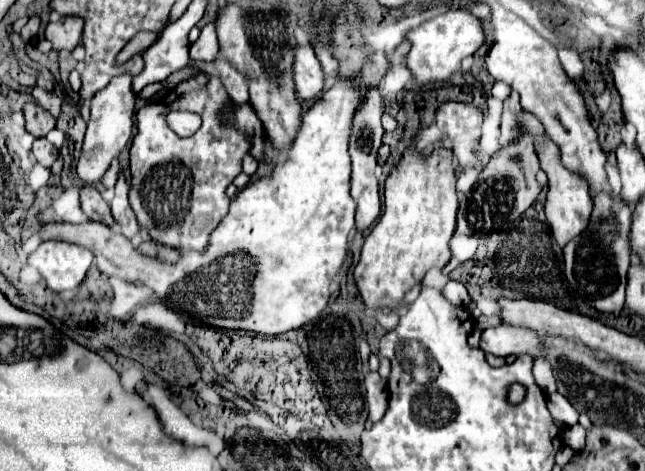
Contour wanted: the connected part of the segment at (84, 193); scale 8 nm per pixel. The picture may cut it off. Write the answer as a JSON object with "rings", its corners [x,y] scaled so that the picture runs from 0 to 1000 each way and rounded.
{"rings":[[[133,395],[124,403],[124,429],[127,429],[127,446],[140,467],[152,467],[164,480],[177,476],[177,463],[171,454],[171,437],[161,429],[161,420],[155,416],[155,408],[143,395]]]}

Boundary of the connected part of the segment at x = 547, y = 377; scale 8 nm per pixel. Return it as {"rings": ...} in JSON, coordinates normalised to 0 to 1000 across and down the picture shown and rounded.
{"rings":[[[828,764],[828,807],[831,815],[847,832],[847,837],[859,837],[862,832],[862,798],[859,798],[859,781],[847,769],[847,764]]]}

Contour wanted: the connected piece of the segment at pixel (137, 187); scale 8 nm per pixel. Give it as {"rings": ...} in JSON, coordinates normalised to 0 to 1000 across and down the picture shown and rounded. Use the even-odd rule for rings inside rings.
{"rings":[[[307,157],[307,161],[298,161],[285,174],[279,174],[273,187],[267,187],[254,212],[242,217],[242,221],[226,221],[214,234],[214,242],[211,242],[214,285],[208,289],[208,301],[202,314],[202,365],[205,365],[202,437],[214,463],[217,484],[229,493],[236,514],[270,527],[279,539],[288,531],[313,531],[322,518],[326,493],[353,454],[357,420],[350,416],[347,403],[375,365],[375,335],[381,327],[388,327],[384,285],[366,268],[360,246],[350,242],[360,225],[363,225],[363,217],[353,204],[353,195],[338,161]],[[270,229],[304,238],[313,251],[313,268],[307,272],[307,280],[301,289],[276,293],[260,272],[254,246]]]}

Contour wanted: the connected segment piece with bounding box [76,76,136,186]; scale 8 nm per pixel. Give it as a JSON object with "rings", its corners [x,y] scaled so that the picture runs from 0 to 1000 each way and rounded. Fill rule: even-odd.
{"rings":[[[202,161],[174,166],[171,178],[164,187],[158,187],[155,195],[149,195],[149,204],[143,208],[143,242],[140,242],[140,259],[136,259],[136,276],[133,276],[133,293],[130,293],[127,331],[118,352],[121,378],[130,391],[146,395],[146,391],[158,386],[174,340],[189,327],[189,318],[195,314],[195,306],[205,289],[205,246],[208,246],[211,204],[205,200],[202,174],[205,174]]]}

